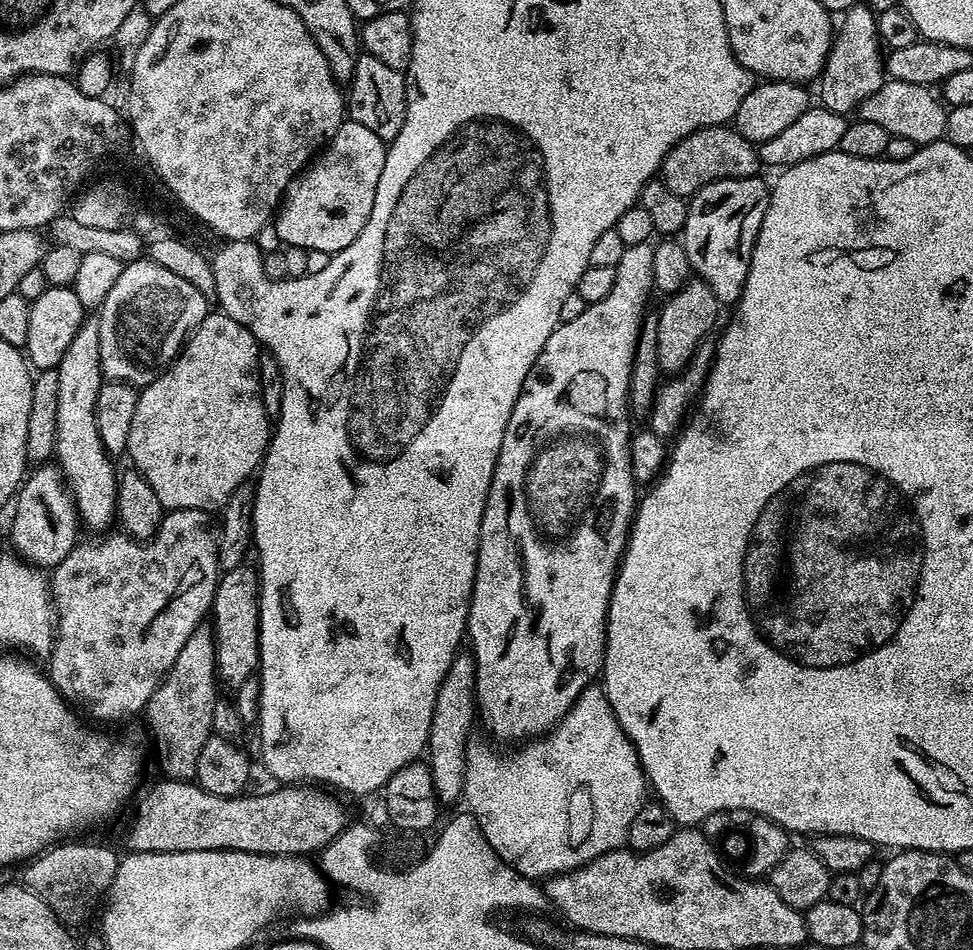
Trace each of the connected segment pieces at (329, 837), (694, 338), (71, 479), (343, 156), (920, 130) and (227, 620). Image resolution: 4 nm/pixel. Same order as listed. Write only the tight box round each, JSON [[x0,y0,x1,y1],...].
[[124,778,350,856],[656,278,722,374],[54,318,118,534],[274,119,386,252],[858,79,948,146],[210,563,260,690]]

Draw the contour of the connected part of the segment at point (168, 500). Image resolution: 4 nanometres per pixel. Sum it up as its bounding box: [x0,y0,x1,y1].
[126,310,270,513]

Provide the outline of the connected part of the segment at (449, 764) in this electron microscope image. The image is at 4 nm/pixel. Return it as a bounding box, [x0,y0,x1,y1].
[426,650,477,806]

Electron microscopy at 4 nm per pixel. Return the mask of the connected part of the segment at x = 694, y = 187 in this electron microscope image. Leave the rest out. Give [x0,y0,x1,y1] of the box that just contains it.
[659,124,761,198]

